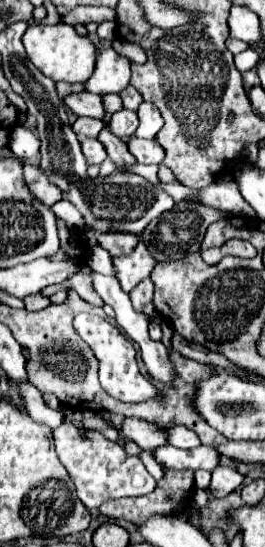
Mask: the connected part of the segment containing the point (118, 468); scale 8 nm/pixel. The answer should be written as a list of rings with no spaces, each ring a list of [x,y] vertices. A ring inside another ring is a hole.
[[[61,423],[53,431],[53,441],[61,463],[75,481],[77,497],[87,509],[97,509],[107,499],[119,499],[133,493],[151,493],[155,489],[155,479],[149,475],[141,459],[129,457],[123,447],[105,439],[99,431],[87,429],[87,439],[83,439],[77,427]]]

